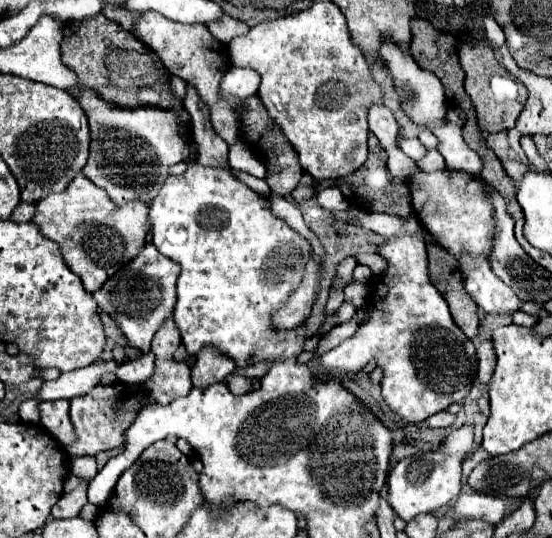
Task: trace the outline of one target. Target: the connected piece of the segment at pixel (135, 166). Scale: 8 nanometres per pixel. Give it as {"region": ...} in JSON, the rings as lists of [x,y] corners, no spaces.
{"region":[[[83,92],[79,104],[85,110],[91,128],[91,154],[83,174],[87,174],[95,186],[103,188],[115,204],[127,204],[129,200],[149,204],[169,174],[169,166],[187,160],[189,156],[185,140],[189,138],[189,130],[183,128],[189,126],[189,114],[185,110],[177,114],[175,110],[153,106],[135,110],[117,108],[105,104],[91,92]]]}

